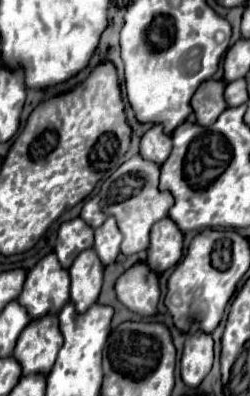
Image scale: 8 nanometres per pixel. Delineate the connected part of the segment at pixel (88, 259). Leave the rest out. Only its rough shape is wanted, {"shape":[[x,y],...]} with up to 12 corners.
{"shape":[[95,250],[81,252],[71,274],[71,302],[87,312],[101,292]]}

